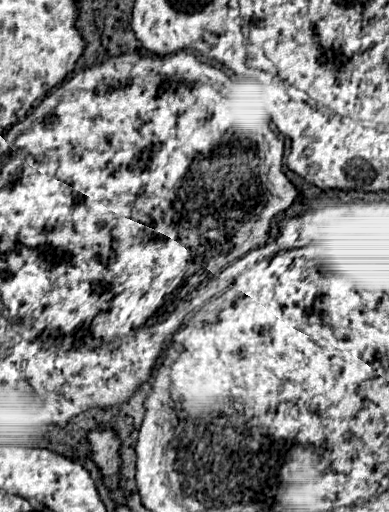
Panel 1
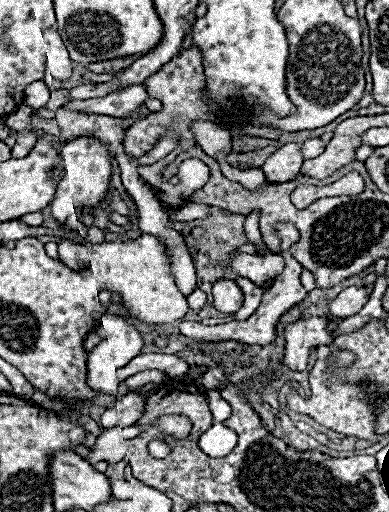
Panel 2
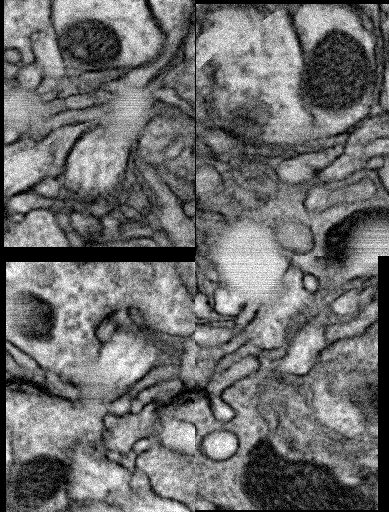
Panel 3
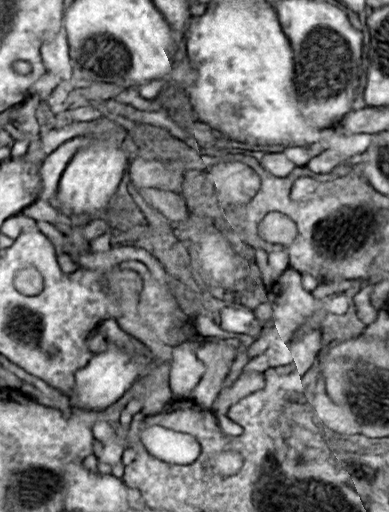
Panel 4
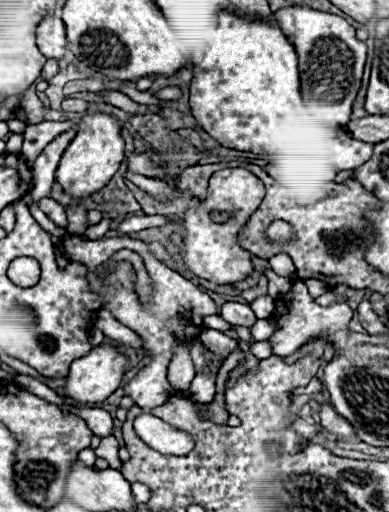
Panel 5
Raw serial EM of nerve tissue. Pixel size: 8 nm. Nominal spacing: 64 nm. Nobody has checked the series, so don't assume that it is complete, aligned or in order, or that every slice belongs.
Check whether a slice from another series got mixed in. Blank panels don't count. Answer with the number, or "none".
1

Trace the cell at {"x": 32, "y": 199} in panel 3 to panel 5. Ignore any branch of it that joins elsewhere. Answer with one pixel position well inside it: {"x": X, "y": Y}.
{"x": 8, "y": 217}

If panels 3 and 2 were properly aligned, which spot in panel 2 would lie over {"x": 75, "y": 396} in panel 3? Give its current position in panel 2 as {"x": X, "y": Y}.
{"x": 63, "y": 409}

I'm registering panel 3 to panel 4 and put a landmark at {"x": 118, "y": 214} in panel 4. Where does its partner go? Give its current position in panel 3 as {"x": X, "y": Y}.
{"x": 127, "y": 189}

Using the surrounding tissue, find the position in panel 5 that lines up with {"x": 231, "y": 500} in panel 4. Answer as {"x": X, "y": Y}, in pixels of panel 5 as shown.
{"x": 227, "y": 491}

